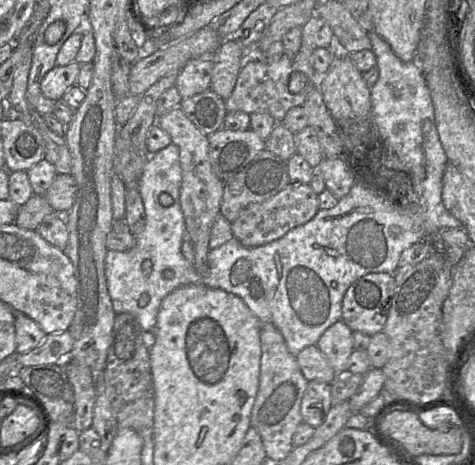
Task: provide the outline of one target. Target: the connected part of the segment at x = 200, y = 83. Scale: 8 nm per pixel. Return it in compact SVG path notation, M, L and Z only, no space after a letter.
M209 59L190 60L179 72L175 86L182 99L211 90L213 64Z

